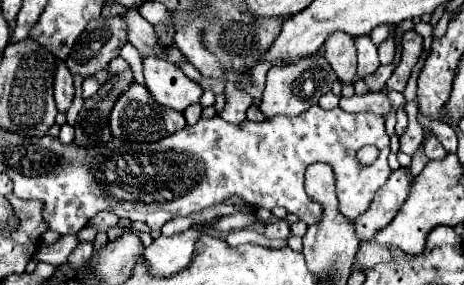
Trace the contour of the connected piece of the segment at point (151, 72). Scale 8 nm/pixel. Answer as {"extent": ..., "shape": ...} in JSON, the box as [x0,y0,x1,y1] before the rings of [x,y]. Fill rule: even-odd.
{"extent":[144,57,202,111],"shape":[[[146,57],[144,79],[154,99],[160,105],[176,111],[184,111],[186,107],[198,103],[198,99],[202,97],[202,87],[196,81],[188,79],[178,65],[166,59]]]}

